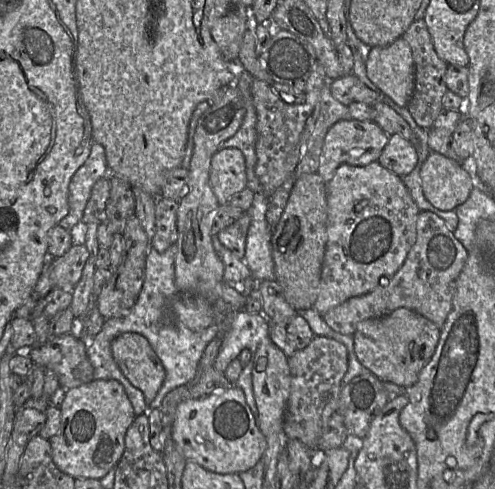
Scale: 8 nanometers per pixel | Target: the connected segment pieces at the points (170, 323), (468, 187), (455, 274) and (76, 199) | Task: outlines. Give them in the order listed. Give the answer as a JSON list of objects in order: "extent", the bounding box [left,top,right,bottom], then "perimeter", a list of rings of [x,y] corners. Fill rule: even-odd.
[{"extent":[86,243,218,416],"perimeter":[[[176,243],[162,253],[154,248],[150,249],[146,260],[145,279],[135,305],[125,316],[106,319],[99,333],[86,341],[87,356],[94,368],[94,379],[118,381],[123,386],[136,416],[147,414],[149,409],[159,409],[164,397],[170,391],[187,385],[194,379],[206,347],[218,333],[218,325],[215,323],[202,331],[191,331],[170,312],[170,300],[176,294],[181,293],[175,285],[176,252]],[[127,332],[144,336],[158,355],[166,371],[163,385],[149,405],[146,403],[144,394],[123,375],[112,355],[112,341],[120,334]]]},{"extent":[420,152,477,211],"perimeter":[[[430,152],[422,164],[420,178],[426,199],[443,211],[455,210],[477,185],[470,165],[437,152]]]},{"extent":[322,211,467,336],"perimeter":[[[420,211],[416,222],[416,241],[400,269],[372,291],[332,308],[322,315],[323,320],[332,330],[353,336],[360,322],[388,315],[398,308],[408,308],[441,328],[452,309],[456,284],[467,258],[467,249],[445,221],[431,211]]]},{"extent":[58,139,108,231],"perimeter":[[[93,139],[89,157],[74,173],[69,184],[69,212],[58,223],[60,226],[70,231],[82,220],[94,184],[106,176],[108,165],[105,149]]]}]

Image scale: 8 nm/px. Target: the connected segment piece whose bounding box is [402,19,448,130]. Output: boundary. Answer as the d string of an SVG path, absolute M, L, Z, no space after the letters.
M415 19L404 32L402 38L407 41L411 48L415 66L414 92L407 108L420 127L430 130L433 128L436 118L443 109L443 97L448 91L445 83L445 73L448 64L437 55L424 19Z

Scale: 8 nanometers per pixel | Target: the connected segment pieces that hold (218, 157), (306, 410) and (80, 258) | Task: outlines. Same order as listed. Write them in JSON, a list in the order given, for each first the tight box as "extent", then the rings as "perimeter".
[{"extent":[210,148,247,205],"perimeter":[[[238,148],[220,149],[213,155],[210,185],[219,205],[229,205],[232,196],[247,187],[245,158]]]},{"extent":[284,336,348,452],"perimeter":[[[315,336],[304,349],[297,350],[288,358],[291,374],[290,395],[284,413],[284,430],[288,439],[301,441],[312,452],[317,450],[317,443],[323,427],[337,412],[343,377],[348,369],[348,351],[342,343],[325,336]]]},{"extent":[48,244,88,293],"perimeter":[[[73,244],[62,256],[48,259],[48,275],[54,287],[72,293],[82,276],[88,256],[84,244]]]}]

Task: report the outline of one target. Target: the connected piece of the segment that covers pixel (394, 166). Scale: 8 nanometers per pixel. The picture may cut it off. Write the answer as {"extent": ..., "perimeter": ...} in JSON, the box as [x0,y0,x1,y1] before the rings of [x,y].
{"extent":[378,134,418,177],"perimeter":[[[400,134],[389,136],[378,162],[397,176],[404,177],[417,165],[418,153],[415,146]]]}

